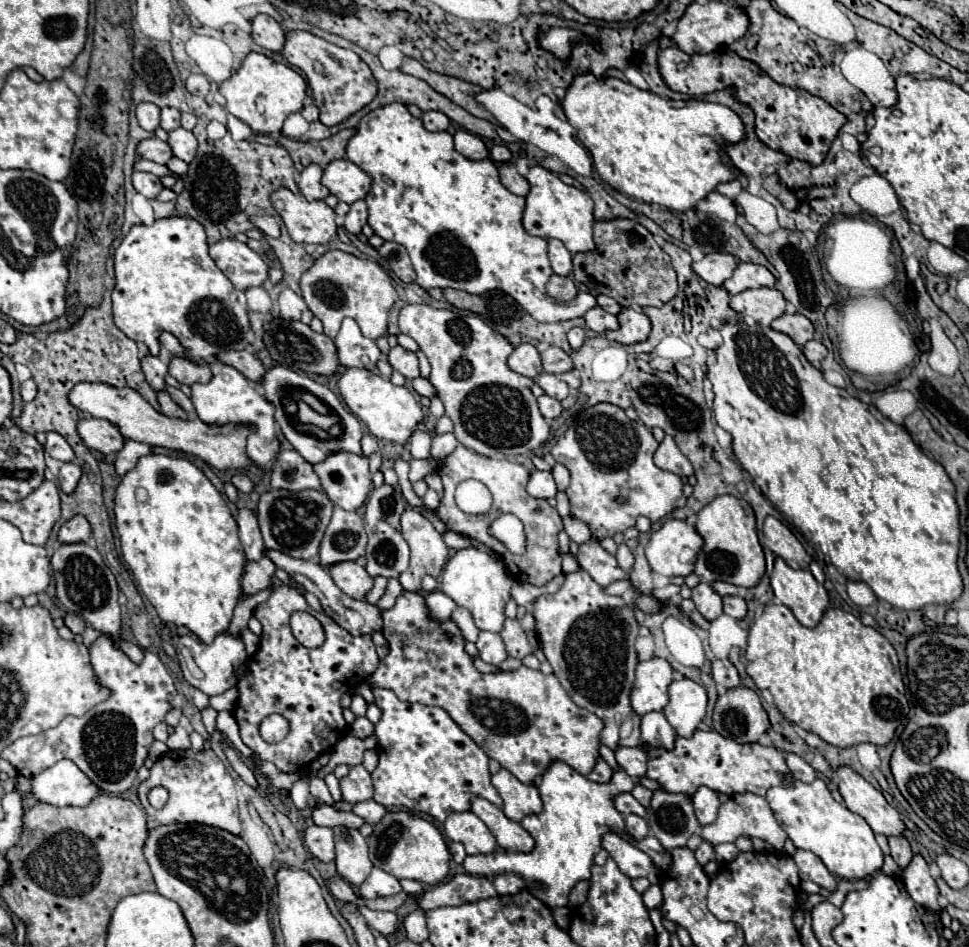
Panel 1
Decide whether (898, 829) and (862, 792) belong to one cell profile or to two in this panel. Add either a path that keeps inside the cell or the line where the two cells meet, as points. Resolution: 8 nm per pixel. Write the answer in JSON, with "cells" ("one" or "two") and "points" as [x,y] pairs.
{"cells":"one","points":[[879,810]]}

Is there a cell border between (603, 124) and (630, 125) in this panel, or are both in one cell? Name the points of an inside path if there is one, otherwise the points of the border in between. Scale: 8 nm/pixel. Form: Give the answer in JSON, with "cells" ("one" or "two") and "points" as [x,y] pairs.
{"cells":"one","points":[[617,120]]}

